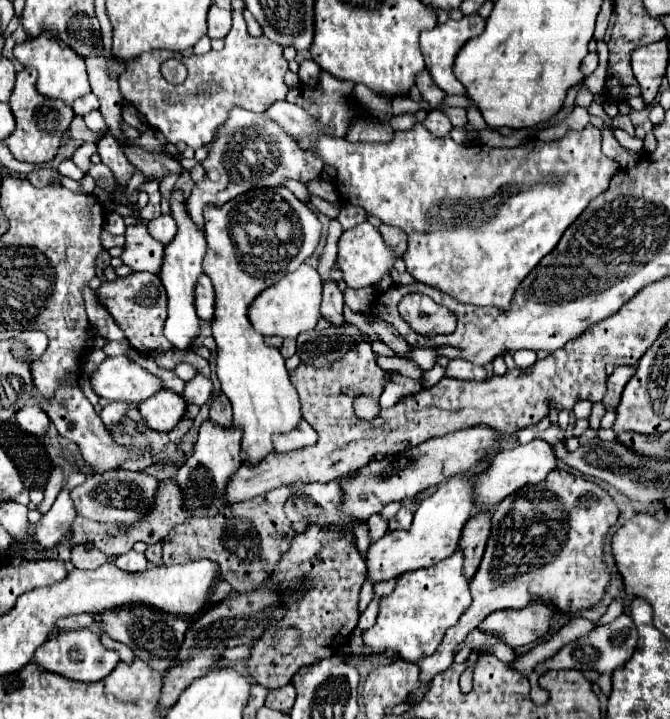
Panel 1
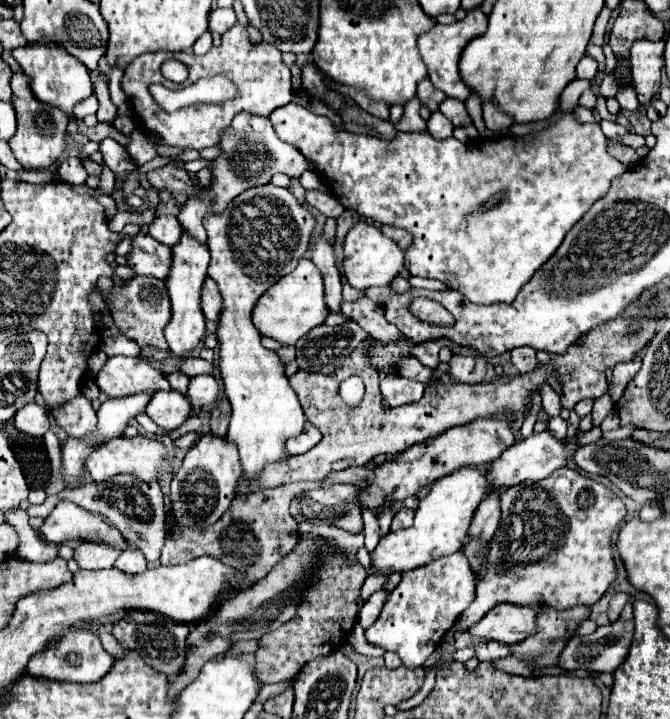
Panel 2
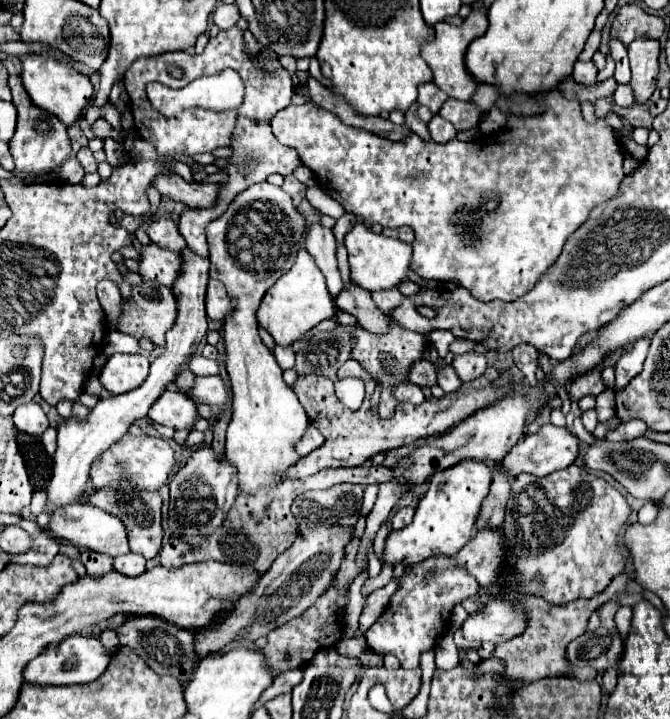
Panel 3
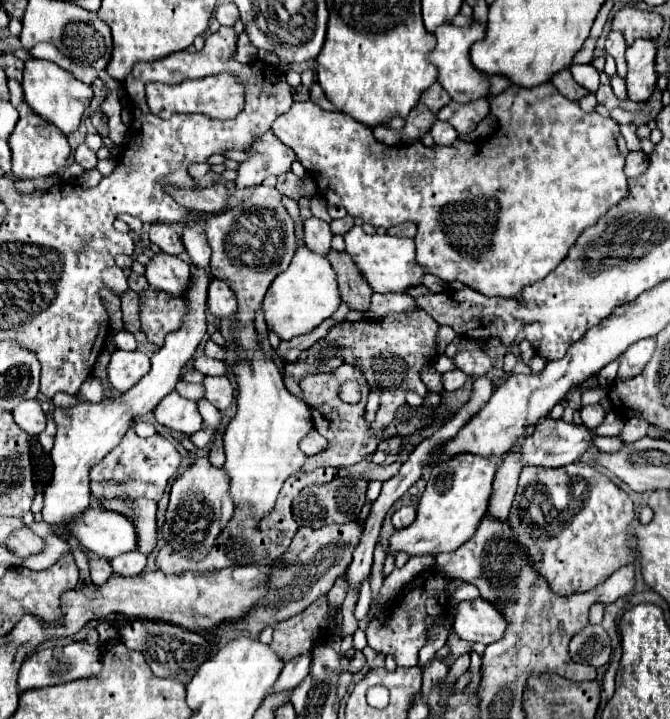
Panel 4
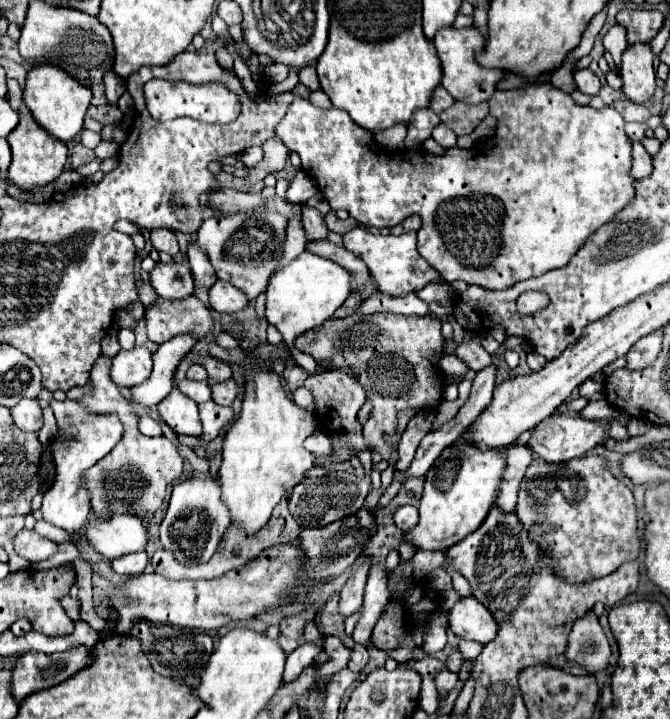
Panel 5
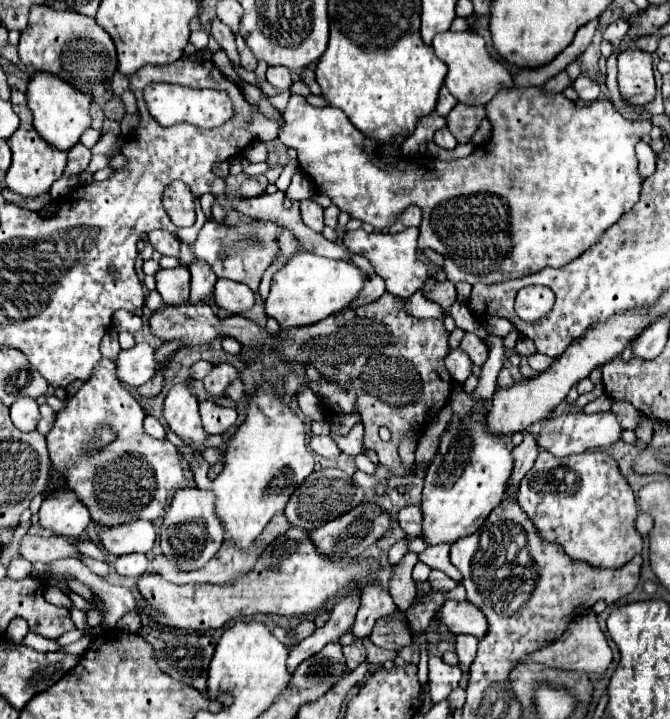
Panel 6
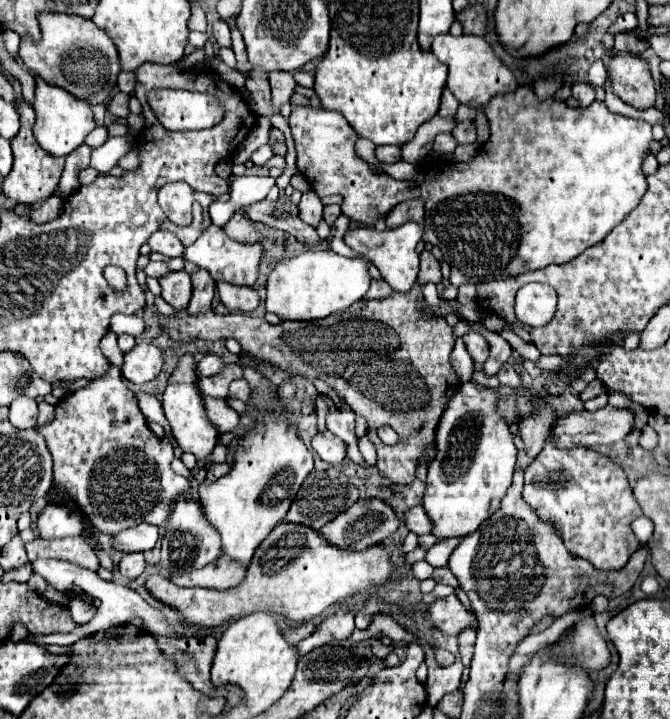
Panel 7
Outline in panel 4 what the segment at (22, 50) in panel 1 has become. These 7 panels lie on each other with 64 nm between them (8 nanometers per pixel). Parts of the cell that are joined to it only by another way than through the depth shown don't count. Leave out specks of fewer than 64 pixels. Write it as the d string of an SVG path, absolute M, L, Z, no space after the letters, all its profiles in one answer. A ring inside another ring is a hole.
M28 58L24 64L24 80L22 80L24 96L30 108L42 118L56 124L64 134L70 134L78 128L86 108L92 100L92 88L80 80L76 80L68 70L62 70L58 64L38 58Z

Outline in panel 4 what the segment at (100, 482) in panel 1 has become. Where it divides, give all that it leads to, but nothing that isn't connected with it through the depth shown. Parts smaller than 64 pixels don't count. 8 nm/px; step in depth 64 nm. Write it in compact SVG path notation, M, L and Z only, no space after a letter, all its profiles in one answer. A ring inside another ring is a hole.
M100 500L104 510L118 512L128 516L132 524L136 524L136 550L150 554L158 542L158 526L156 526L156 510L158 502L154 500Z

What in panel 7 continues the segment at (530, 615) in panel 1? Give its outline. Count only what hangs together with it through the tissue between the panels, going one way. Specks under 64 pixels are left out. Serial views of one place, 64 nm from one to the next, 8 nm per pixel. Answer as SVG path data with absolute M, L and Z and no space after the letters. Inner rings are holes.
M450 594L446 600L436 600L430 606L428 616L444 634L458 636L466 628L476 630L476 614L472 610L466 610L454 594Z

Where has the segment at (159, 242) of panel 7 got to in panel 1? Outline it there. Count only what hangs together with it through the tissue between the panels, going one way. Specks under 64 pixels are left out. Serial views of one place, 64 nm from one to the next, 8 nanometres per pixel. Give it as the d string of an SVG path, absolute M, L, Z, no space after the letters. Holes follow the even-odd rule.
M170 214L168 216L158 216L158 218L148 222L148 230L150 230L152 238L156 238L158 242L170 244L176 236L176 222Z

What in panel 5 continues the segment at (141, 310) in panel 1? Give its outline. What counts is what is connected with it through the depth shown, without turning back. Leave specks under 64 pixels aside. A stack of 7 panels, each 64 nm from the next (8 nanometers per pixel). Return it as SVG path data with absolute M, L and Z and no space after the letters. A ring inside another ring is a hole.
M188 296L184 300L156 298L156 302L146 308L144 320L148 338L156 344L162 344L182 332L192 332L198 338L204 338L214 324L210 310L196 296Z

